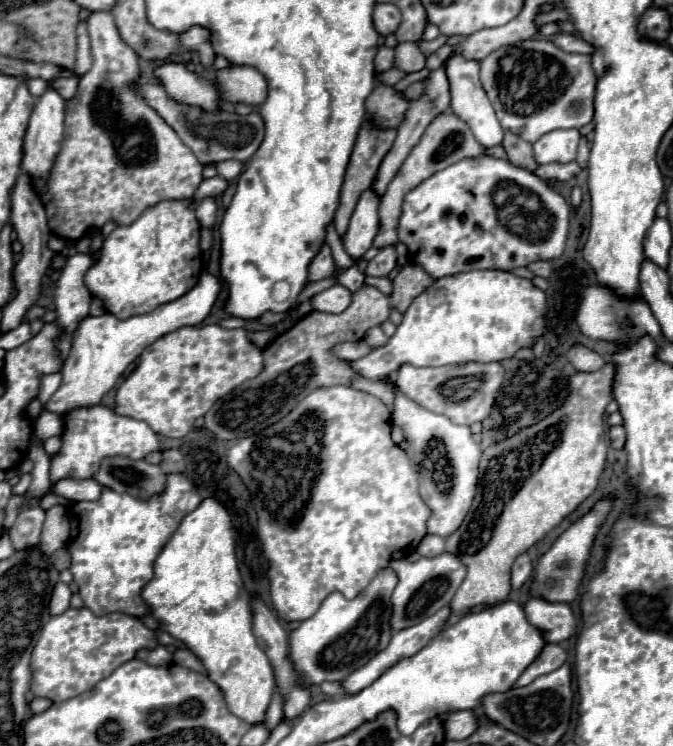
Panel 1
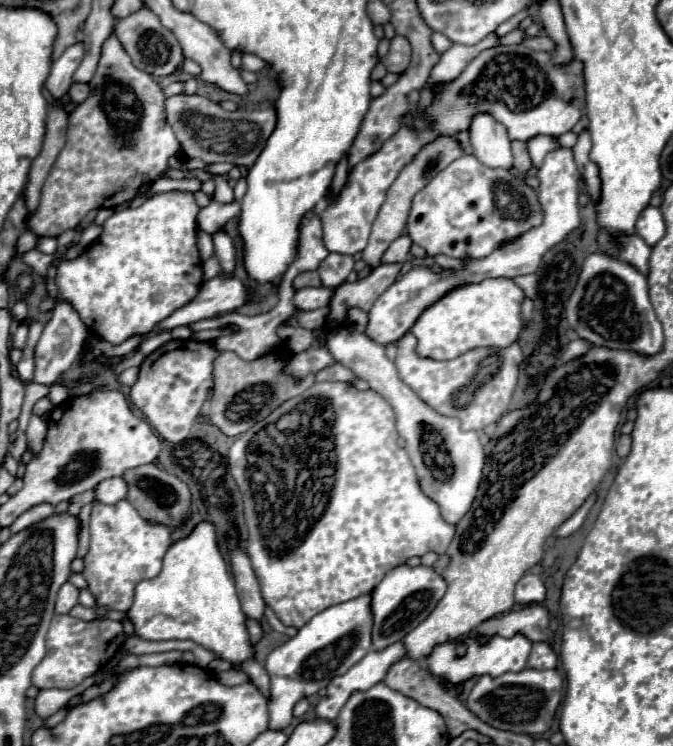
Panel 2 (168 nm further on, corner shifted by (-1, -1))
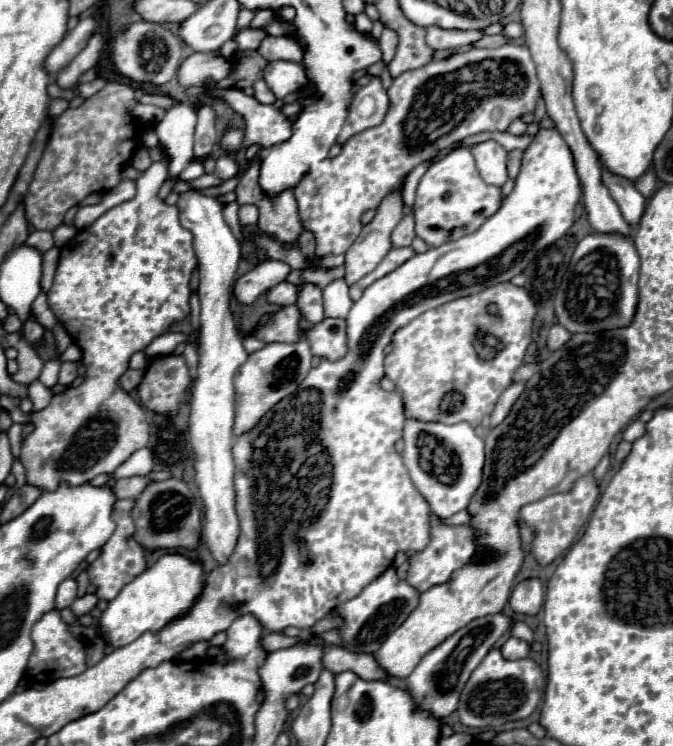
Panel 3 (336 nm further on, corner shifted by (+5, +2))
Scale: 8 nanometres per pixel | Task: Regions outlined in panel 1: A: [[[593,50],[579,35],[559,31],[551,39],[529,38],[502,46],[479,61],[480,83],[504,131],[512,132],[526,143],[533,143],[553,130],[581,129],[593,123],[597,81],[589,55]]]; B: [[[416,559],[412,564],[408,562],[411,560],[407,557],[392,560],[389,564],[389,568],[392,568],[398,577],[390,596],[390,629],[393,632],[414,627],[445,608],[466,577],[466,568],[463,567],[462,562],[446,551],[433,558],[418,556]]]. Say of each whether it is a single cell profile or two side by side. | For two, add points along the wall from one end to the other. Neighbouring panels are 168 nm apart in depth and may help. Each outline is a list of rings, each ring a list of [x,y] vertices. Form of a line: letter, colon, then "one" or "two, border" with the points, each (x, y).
A: two, border (551, 39), (555, 45), (567, 52), (588, 54)
B: one

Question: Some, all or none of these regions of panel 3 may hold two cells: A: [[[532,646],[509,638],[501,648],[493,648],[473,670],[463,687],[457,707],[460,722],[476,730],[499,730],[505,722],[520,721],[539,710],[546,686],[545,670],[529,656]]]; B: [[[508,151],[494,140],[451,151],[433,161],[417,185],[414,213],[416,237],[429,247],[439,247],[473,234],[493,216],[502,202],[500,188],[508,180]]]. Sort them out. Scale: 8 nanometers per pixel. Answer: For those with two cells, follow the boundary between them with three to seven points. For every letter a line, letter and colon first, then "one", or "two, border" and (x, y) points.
A: two, border (501, 648), (501, 653), (507, 659), (527, 657)
B: two, border (470, 147), (469, 149), (474, 158), (477, 172), (487, 183), (496, 185), (499, 188)

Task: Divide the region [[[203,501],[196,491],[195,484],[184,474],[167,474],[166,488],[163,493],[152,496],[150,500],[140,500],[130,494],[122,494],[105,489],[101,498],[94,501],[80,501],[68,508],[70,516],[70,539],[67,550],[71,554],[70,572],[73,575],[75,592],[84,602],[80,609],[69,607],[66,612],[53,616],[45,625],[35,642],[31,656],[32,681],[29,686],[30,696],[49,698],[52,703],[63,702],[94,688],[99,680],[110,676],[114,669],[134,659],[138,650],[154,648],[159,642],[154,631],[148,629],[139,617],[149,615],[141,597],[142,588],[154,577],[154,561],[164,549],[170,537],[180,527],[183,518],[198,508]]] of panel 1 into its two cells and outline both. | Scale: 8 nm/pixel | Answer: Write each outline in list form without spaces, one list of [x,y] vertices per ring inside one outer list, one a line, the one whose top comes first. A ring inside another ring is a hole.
[[[170,473],[167,474],[164,492],[150,500],[136,499],[130,494],[107,488],[98,500],[80,501],[69,507],[69,569],[74,586],[78,584],[75,592],[79,593],[84,607],[97,616],[113,612],[134,617],[149,615],[149,606],[144,603],[141,592],[154,577],[154,561],[180,527],[183,518],[198,508],[202,501],[195,484],[185,473]]]
[[[69,607],[63,614],[51,617],[35,642],[31,656],[30,696],[49,698],[52,703],[81,696],[99,680],[110,676],[118,666],[134,659],[138,650],[159,646],[154,635],[139,617],[118,612],[97,616],[85,607]]]

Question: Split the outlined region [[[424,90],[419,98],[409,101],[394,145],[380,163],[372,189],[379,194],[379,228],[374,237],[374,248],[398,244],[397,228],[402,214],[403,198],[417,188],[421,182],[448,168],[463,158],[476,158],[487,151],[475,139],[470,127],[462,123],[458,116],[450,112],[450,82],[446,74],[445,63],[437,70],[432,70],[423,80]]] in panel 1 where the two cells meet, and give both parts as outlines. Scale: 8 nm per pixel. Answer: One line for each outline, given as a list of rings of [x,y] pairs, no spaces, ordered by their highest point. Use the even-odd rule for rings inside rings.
[[[445,63],[437,70],[432,70],[423,80],[423,83],[424,90],[422,95],[419,96],[419,98],[409,101],[402,122],[397,128],[397,136],[394,139],[394,145],[392,145],[391,150],[388,151],[386,157],[382,159],[380,169],[378,170],[378,174],[376,174],[375,182],[371,185],[372,189],[379,194],[379,197],[386,192],[388,184],[390,184],[391,180],[396,176],[396,173],[401,168],[402,163],[404,163],[408,154],[410,154],[412,148],[418,144],[418,141],[420,141],[426,128],[428,128],[432,121],[439,115],[450,112],[450,82],[448,81],[448,76],[446,74]]]
[[[443,113],[435,118],[430,126],[426,128],[426,131],[424,131],[418,144],[412,148],[396,176],[388,184],[386,192],[380,197],[378,210],[379,228],[378,233],[374,237],[374,248],[381,249],[385,246],[398,244],[397,228],[400,215],[402,214],[403,198],[406,197],[408,192],[417,188],[421,182],[424,182],[424,180],[427,180],[436,172],[456,164],[463,158],[476,158],[485,154],[487,154],[487,151],[475,139],[473,132],[470,131],[470,127],[467,127],[466,123],[462,123],[462,120],[459,120],[454,113]]]

